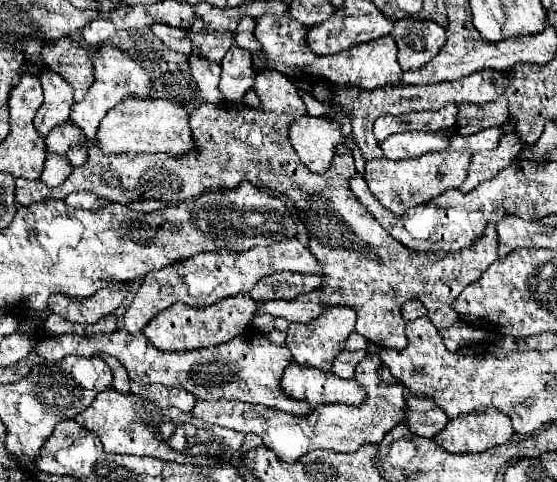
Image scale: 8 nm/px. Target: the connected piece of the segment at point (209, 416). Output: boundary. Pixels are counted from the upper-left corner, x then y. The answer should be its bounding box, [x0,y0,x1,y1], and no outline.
[193,354,405,462]

